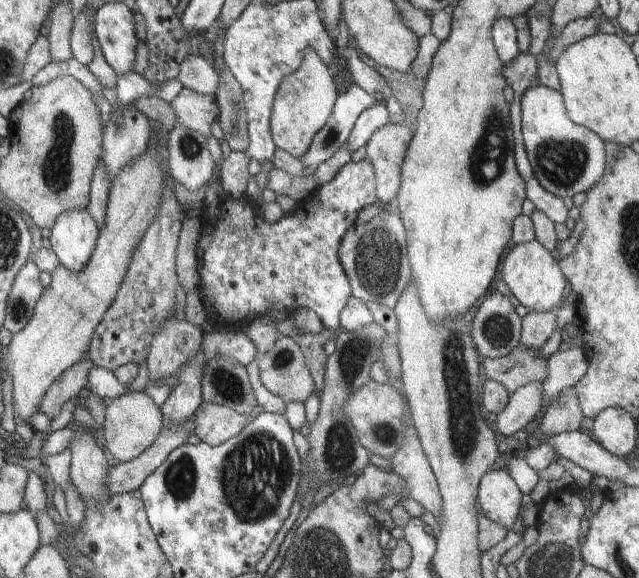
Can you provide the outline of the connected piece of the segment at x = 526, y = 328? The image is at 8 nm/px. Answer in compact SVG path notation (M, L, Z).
M555 310L530 311L522 317L520 344L526 348L540 349L557 326Z

